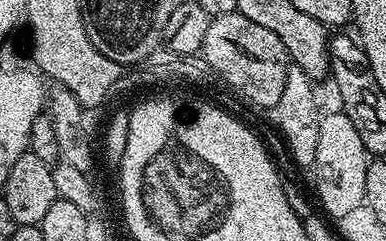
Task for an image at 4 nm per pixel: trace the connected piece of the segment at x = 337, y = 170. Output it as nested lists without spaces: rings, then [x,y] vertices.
[[[341,110],[327,111],[320,122],[320,138],[316,141],[316,158],[312,169],[314,188],[318,191],[317,203],[327,217],[350,218],[357,213],[354,211],[358,207],[363,207],[370,162],[364,141],[356,131],[356,126],[352,126],[352,118],[348,118]]]

